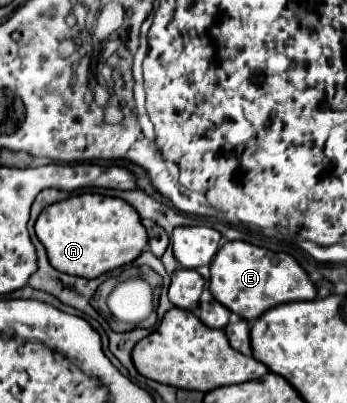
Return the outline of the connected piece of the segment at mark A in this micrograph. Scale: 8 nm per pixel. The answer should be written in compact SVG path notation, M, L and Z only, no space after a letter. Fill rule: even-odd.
M98 193L72 195L44 209L36 221L36 235L46 247L54 269L86 279L96 279L106 271L134 261L148 243L138 213L126 201Z

